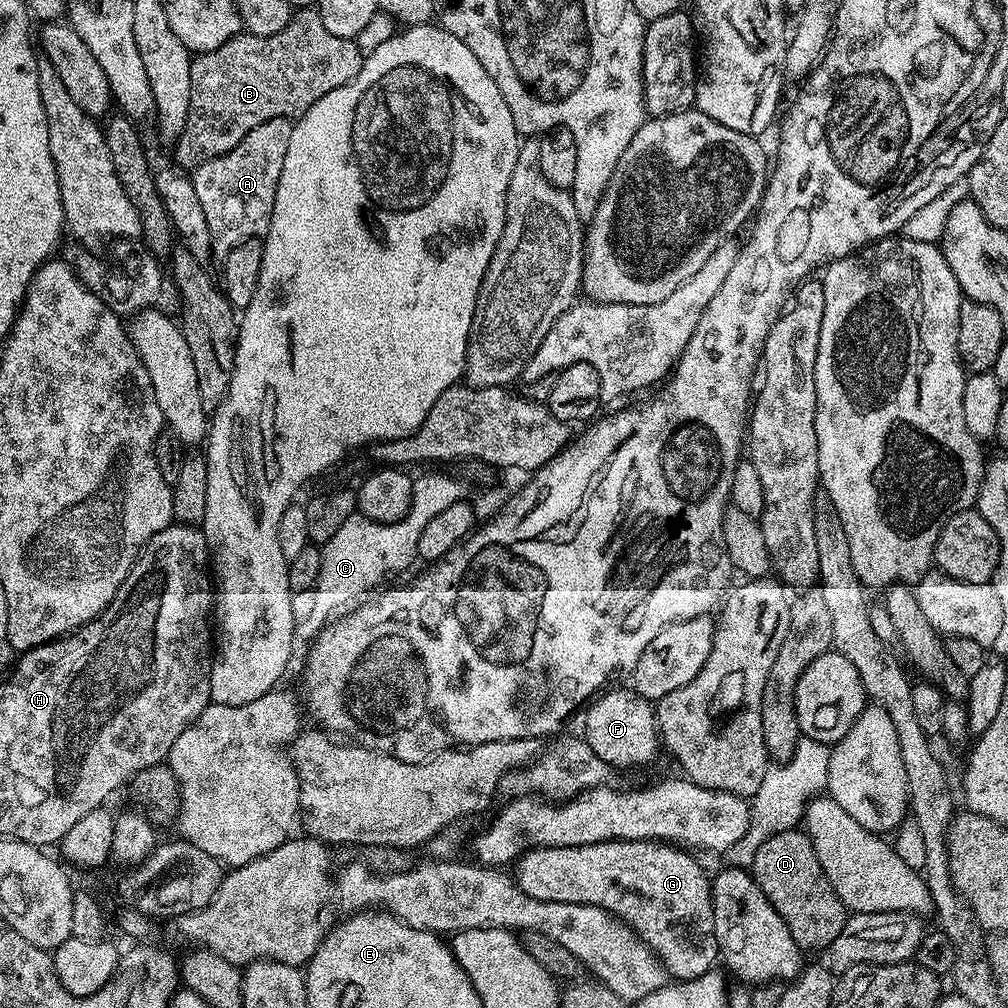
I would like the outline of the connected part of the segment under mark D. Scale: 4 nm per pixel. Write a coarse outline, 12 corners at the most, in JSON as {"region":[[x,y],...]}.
{"region":[[807,832],[767,838],[750,871],[800,949],[850,913]]}

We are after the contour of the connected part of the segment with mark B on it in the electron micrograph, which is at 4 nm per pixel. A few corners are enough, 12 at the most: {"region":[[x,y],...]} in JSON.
{"region":[[316,6],[199,53],[175,163],[295,121],[354,79],[355,40]]}

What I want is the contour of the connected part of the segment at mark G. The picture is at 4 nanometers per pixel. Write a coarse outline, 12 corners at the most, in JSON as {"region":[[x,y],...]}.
{"region":[[531,847],[530,898],[606,909],[677,982],[718,960],[712,881],[683,847]]}

